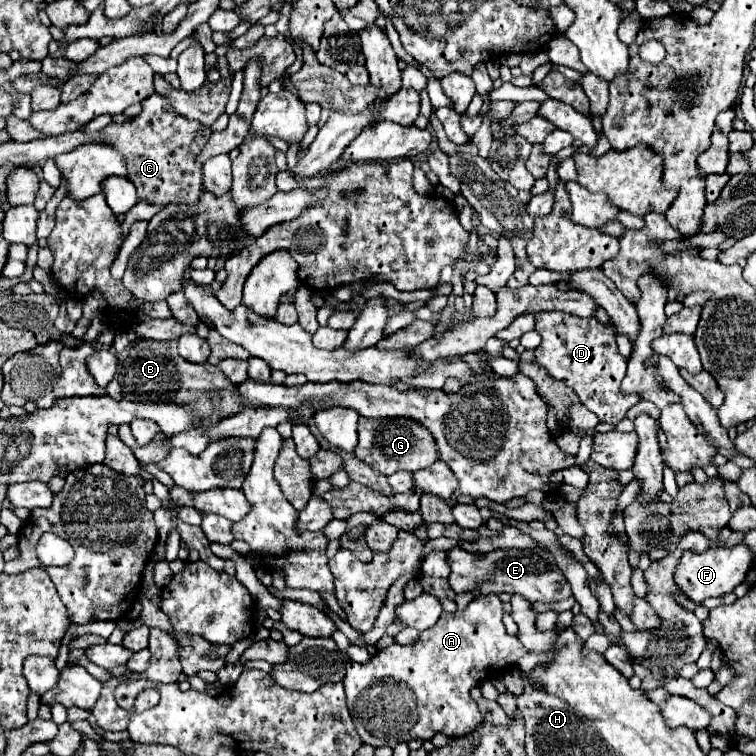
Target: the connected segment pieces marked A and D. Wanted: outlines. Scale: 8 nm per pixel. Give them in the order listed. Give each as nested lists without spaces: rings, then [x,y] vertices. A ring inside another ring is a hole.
[[[484,596],[474,598],[464,610],[456,610],[452,614],[442,612],[440,620],[420,632],[420,640],[412,646],[388,646],[380,650],[366,664],[348,662],[346,664],[346,698],[352,720],[364,744],[374,748],[388,746],[394,748],[400,742],[410,742],[414,738],[430,740],[434,734],[442,732],[448,738],[462,736],[472,732],[478,724],[482,724],[482,714],[477,703],[471,698],[472,686],[478,686],[490,672],[502,674],[514,668],[516,660],[528,654],[528,650],[520,644],[518,638],[512,638],[502,624],[502,600],[484,600]]]
[[[540,312],[536,314],[534,330],[542,336],[540,346],[534,350],[536,364],[546,368],[552,378],[572,388],[580,396],[580,402],[594,412],[600,422],[618,424],[626,412],[640,402],[638,396],[624,396],[620,392],[626,362],[616,348],[614,328],[600,324],[596,318],[580,318],[564,312]]]

